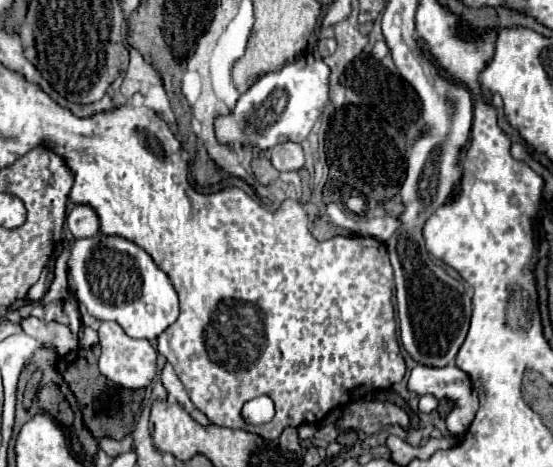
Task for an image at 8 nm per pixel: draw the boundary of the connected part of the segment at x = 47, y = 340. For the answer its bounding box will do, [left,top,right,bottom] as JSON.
[19,316,77,356]

